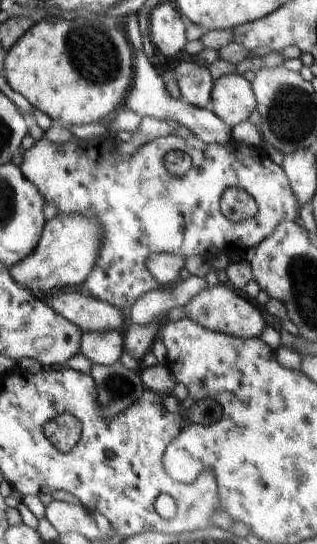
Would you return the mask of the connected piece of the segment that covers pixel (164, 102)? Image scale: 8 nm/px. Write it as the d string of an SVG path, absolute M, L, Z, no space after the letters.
M134 51L134 83L131 86L130 95L124 100L123 107L128 111L135 112L141 117L153 116L160 120L177 120L188 127L198 138L208 144L226 144L232 142L231 127L229 127L210 108L192 106L188 101L175 99L165 87L163 78L153 67L153 63L143 53Z

